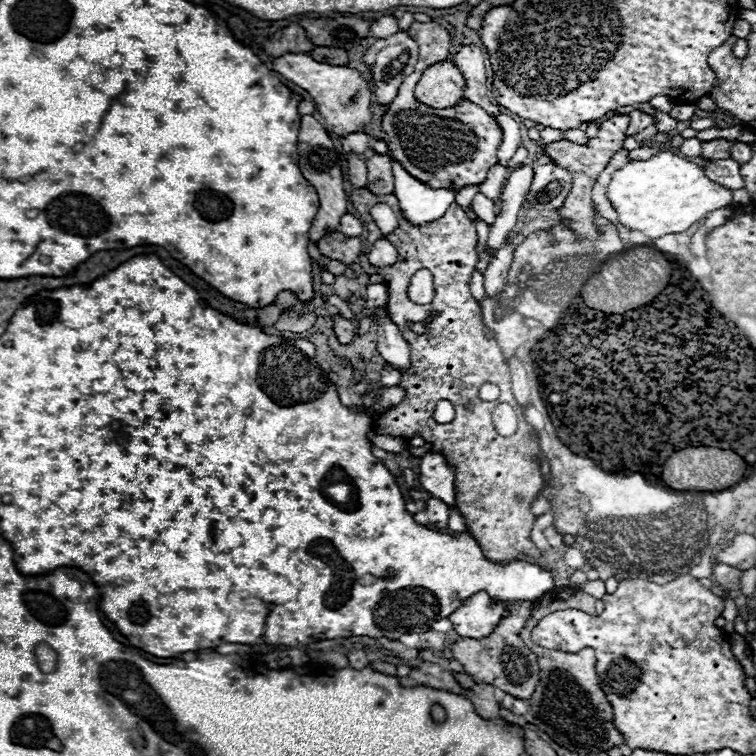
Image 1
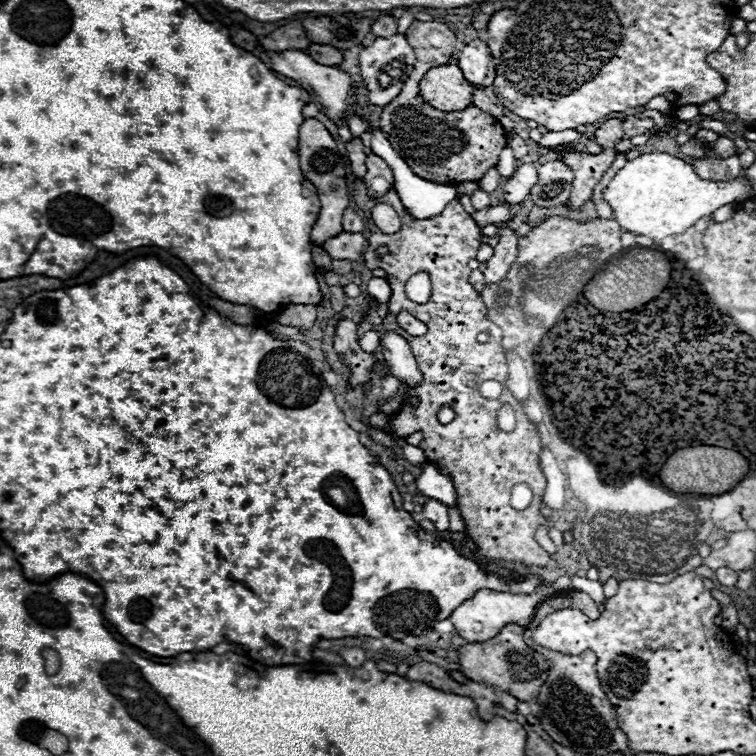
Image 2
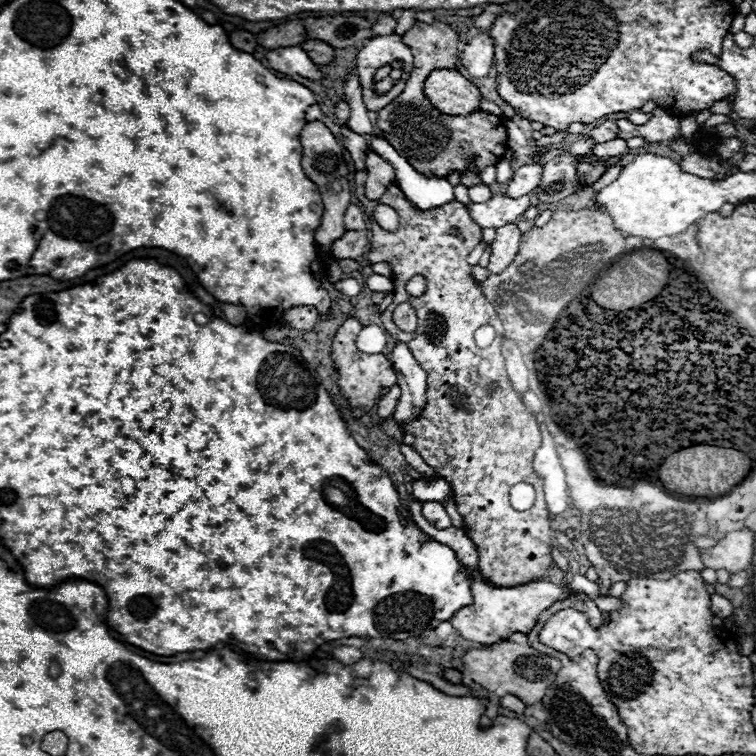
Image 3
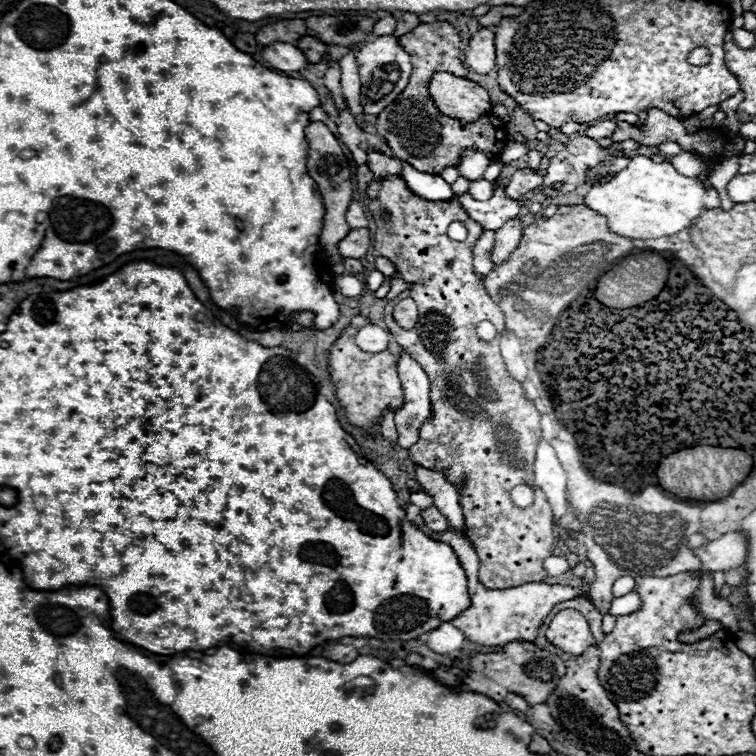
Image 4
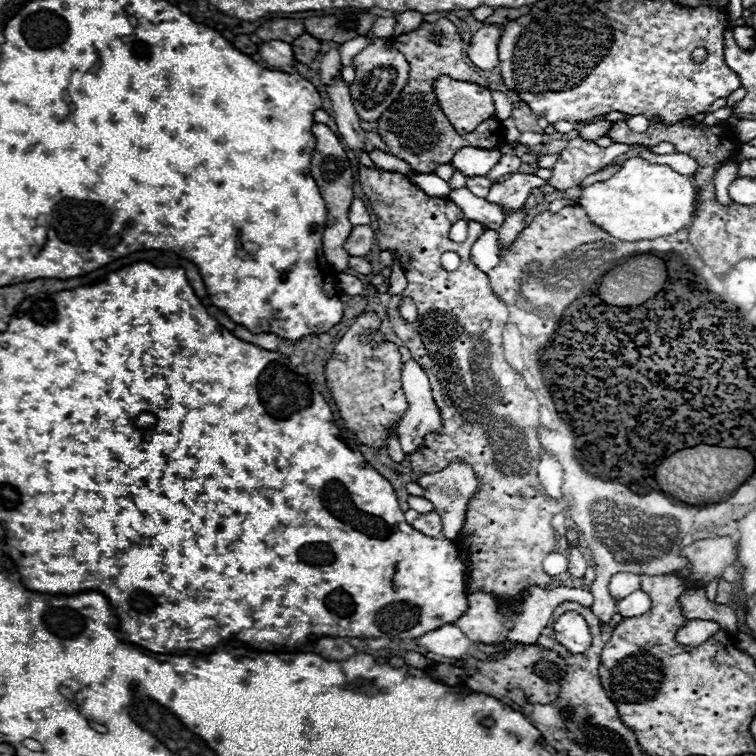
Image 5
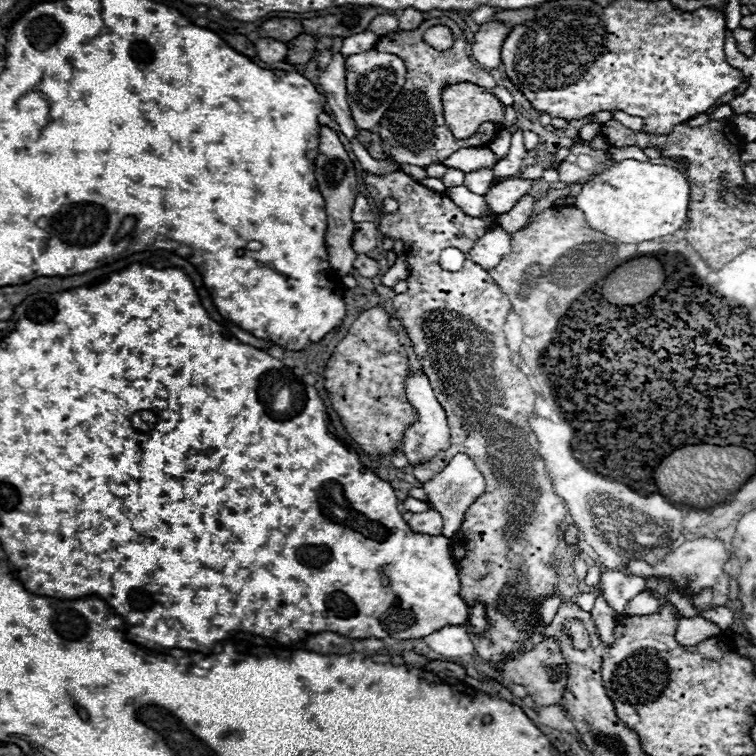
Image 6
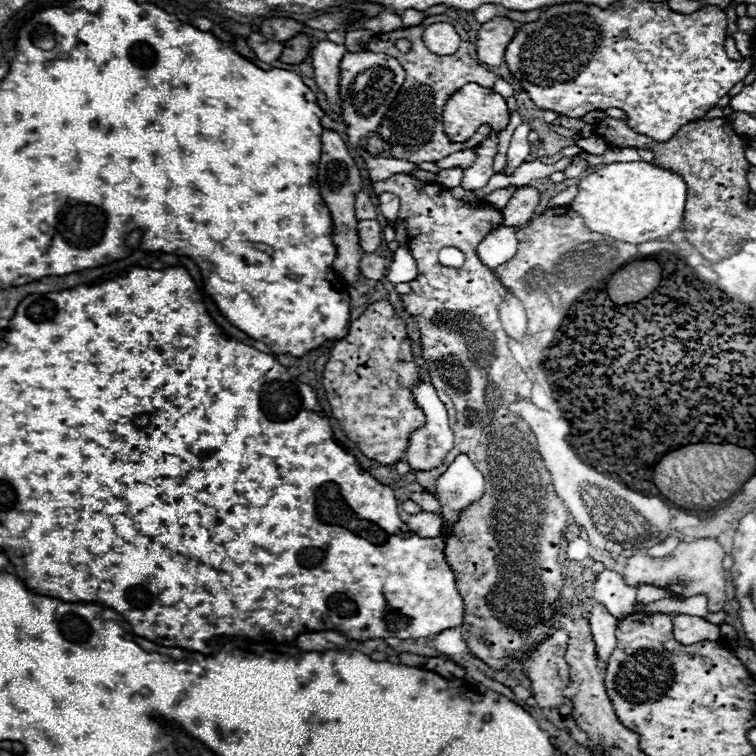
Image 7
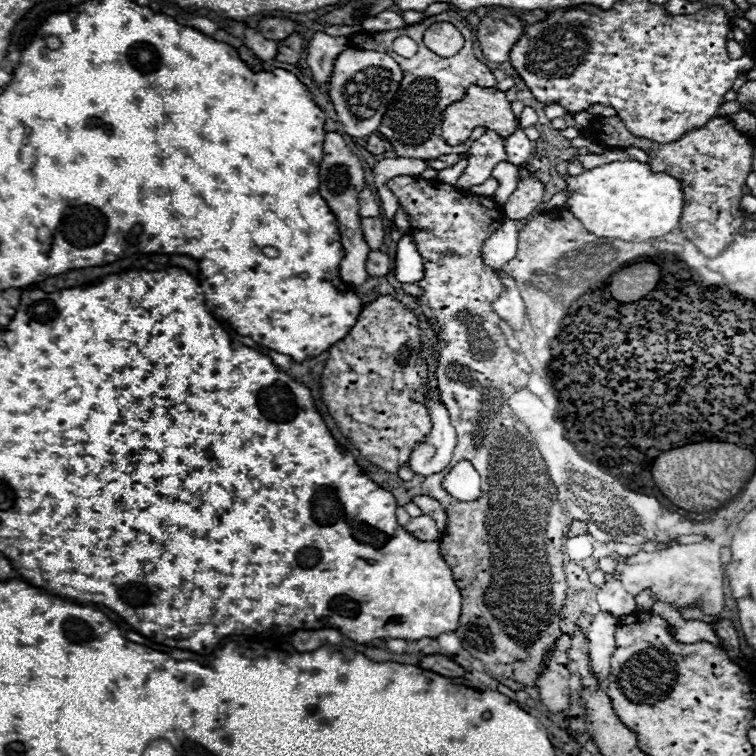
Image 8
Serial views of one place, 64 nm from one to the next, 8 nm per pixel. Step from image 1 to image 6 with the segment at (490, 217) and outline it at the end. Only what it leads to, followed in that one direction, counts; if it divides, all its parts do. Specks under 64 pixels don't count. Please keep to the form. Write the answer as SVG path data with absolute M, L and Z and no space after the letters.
M482 168L482 170L476 170L476 172L468 172L466 178L464 178L464 186L468 190L472 190L474 194L484 196L492 186L492 178L494 178L492 168Z

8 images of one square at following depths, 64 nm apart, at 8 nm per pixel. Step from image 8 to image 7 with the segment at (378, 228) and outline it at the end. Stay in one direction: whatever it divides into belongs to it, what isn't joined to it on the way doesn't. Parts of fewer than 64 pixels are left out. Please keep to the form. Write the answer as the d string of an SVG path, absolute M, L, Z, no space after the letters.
M360 220L358 222L358 236L360 236L360 246L364 252L376 252L380 246L380 234L382 226L378 220Z

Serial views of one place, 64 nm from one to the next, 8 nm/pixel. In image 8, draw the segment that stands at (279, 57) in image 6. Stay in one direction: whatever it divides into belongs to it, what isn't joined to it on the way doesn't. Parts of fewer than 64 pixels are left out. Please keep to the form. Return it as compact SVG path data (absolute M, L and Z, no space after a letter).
M246 28L242 40L244 40L244 44L246 44L260 60L264 60L264 62L272 60L272 58L276 56L276 52L278 52L278 44L276 44L274 40L266 40L258 30Z

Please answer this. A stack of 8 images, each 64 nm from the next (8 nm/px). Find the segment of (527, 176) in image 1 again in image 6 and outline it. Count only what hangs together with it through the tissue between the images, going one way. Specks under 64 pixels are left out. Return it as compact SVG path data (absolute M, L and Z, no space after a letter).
M508 178L506 182L495 184L488 190L488 194L484 196L486 204L496 212L502 214L506 210L510 210L514 206L514 202L518 202L518 198L526 192L530 192L534 180L520 180L520 178Z

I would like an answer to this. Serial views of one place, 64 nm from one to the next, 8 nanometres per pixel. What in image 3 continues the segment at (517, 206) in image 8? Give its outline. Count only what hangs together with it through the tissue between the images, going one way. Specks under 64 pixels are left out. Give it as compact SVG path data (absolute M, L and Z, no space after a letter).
M514 222L496 230L496 240L490 246L492 248L490 264L488 264L490 274L500 274L514 260L514 256L518 252L520 238L522 238L522 232L518 230L518 226Z

